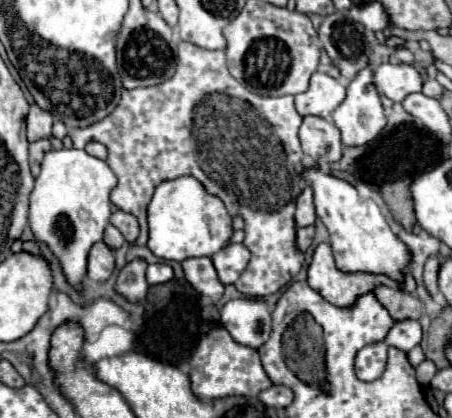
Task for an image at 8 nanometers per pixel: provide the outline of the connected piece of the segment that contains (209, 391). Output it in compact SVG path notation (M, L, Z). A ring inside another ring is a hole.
M221 324L211 326L209 332L201 336L191 356L189 380L193 396L197 396L197 400L201 402L213 402L225 396L257 396L261 390L271 386L257 350L237 344Z

